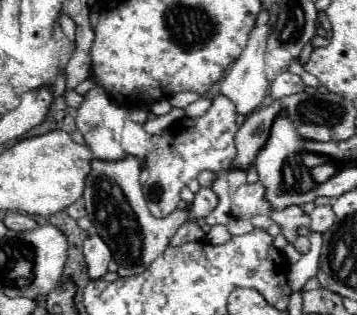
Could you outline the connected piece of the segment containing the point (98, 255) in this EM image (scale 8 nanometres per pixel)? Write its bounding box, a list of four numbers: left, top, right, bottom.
[83,236,111,278]

